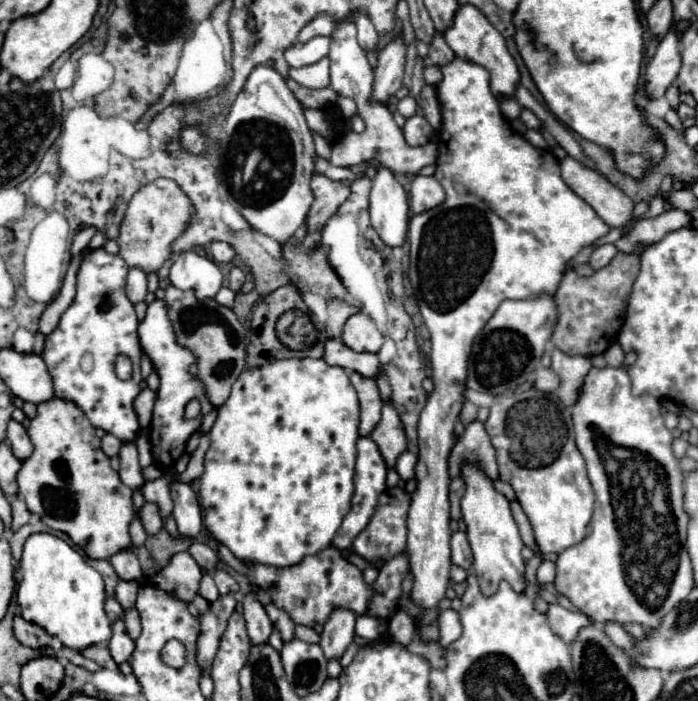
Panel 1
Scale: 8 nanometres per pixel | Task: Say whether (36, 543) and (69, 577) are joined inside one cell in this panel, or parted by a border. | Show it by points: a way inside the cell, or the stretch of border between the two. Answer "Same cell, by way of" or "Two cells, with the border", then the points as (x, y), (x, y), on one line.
Same cell, by way of (52, 562)

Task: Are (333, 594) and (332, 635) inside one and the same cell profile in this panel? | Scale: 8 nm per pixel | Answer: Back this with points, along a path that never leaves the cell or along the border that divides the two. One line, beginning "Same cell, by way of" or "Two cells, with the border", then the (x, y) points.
Two cells, with the border (323, 625), (329, 619), (331, 612), (338, 607), (348, 608), (349, 610), (355, 612), (356, 615), (358, 615)

